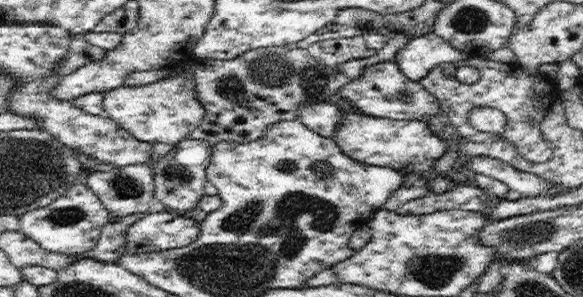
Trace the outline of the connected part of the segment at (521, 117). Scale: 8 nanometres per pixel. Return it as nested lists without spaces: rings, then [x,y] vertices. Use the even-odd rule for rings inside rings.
[[[470,56],[466,64],[475,66],[480,78],[472,84],[464,84],[455,77],[456,63],[436,65],[418,82],[440,103],[443,113],[447,113],[449,123],[457,127],[458,137],[467,142],[491,143],[499,138],[511,142],[518,151],[531,163],[548,161],[553,153],[550,142],[542,135],[540,125],[550,113],[552,103],[559,99],[562,90],[555,77],[547,77],[542,71],[538,75],[529,75],[518,63],[502,63],[487,60],[485,57]],[[474,107],[494,107],[506,115],[504,132],[489,133],[479,131],[469,123],[469,113]]]

